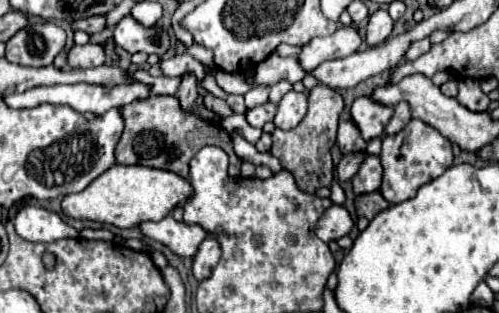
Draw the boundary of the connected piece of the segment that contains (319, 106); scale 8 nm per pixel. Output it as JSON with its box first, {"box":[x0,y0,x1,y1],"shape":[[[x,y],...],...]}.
{"box":[270,84,344,192],"shape":[[[316,84],[308,92],[308,114],[304,116],[304,120],[294,130],[272,132],[270,152],[282,162],[284,170],[294,174],[296,184],[304,192],[316,192],[316,188],[322,186],[330,188],[330,182],[334,180],[334,164],[330,158],[330,148],[336,142],[336,130],[342,110],[344,110],[342,96],[324,84]]]}

